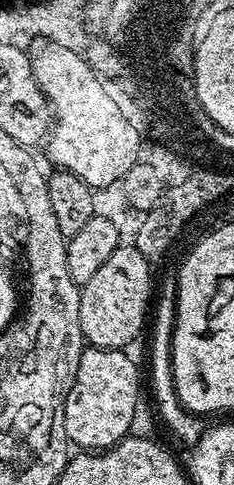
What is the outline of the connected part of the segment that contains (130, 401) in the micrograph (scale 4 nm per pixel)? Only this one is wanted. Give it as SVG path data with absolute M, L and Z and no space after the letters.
M83 347L80 354L80 366L66 396L64 406L64 430L71 445L79 444L82 450L107 450L131 435L133 414L140 400L138 394L139 365L121 348Z

